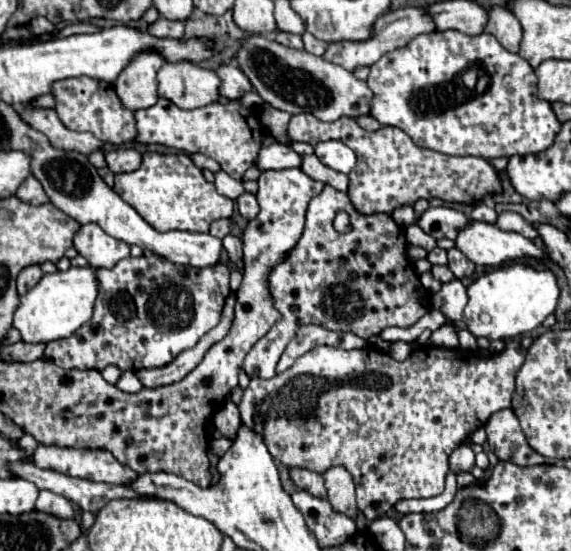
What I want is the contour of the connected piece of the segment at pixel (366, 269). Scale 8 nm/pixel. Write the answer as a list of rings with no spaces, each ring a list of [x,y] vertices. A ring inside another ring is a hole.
[[[325,185],[325,189],[317,197],[313,197],[309,203],[305,231],[301,235],[297,247],[291,251],[291,255],[289,255],[289,259],[285,259],[285,263],[279,263],[273,269],[273,275],[269,277],[275,309],[279,311],[281,317],[269,329],[269,333],[265,337],[261,337],[253,345],[253,349],[247,353],[243,371],[249,377],[259,377],[259,379],[275,377],[275,365],[277,365],[281,353],[285,351],[287,343],[293,339],[295,331],[307,323],[327,325],[327,329],[331,329],[331,331],[351,331],[353,335],[357,335],[361,339],[379,335],[385,327],[391,327],[391,325],[411,327],[413,323],[417,323],[425,315],[425,311],[431,309],[431,295],[423,289],[419,275],[415,273],[411,261],[405,255],[405,249],[407,249],[405,229],[399,227],[391,215],[387,215],[387,213],[363,215],[353,207],[347,193],[341,193],[341,191]],[[339,209],[349,213],[351,225],[353,225],[351,233],[337,233],[333,229],[333,217]]]

